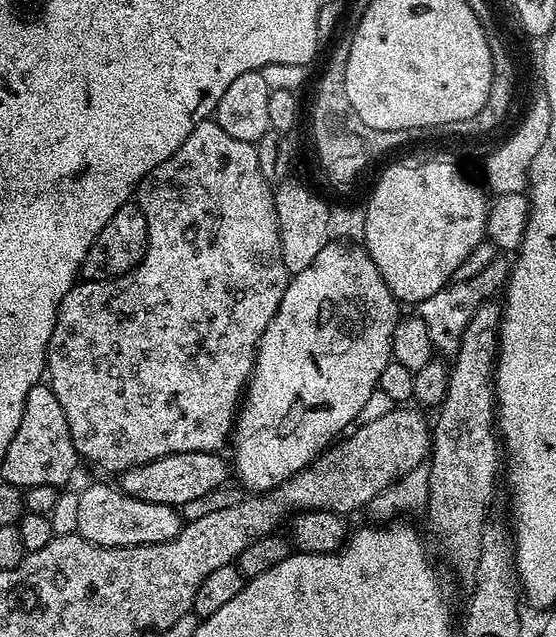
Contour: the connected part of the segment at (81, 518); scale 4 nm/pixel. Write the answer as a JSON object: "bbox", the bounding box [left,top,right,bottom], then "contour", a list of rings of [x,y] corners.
{"bbox":[76,482,182,546],"contour":[[[96,482],[85,490],[81,489],[79,496],[76,533],[99,546],[137,546],[169,542],[174,540],[174,536],[178,536],[182,525],[179,509],[140,500],[115,485],[112,487],[104,482]]]}

